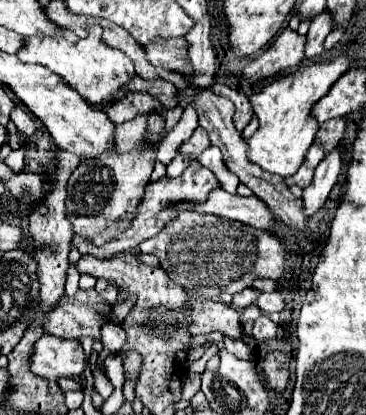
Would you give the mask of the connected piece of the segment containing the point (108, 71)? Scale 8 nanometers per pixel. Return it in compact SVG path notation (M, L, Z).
M99 24L87 26L87 36L85 38L77 38L67 28L61 28L59 36L37 34L37 36L25 38L23 48L17 52L17 56L25 64L41 64L41 66L49 68L53 74L63 76L65 84L71 86L73 90L77 90L87 102L101 104L107 98L111 98L115 92L119 92L119 88L135 76L131 60L123 52L117 52L115 48L109 48L103 42L101 34L103 34L103 28Z

